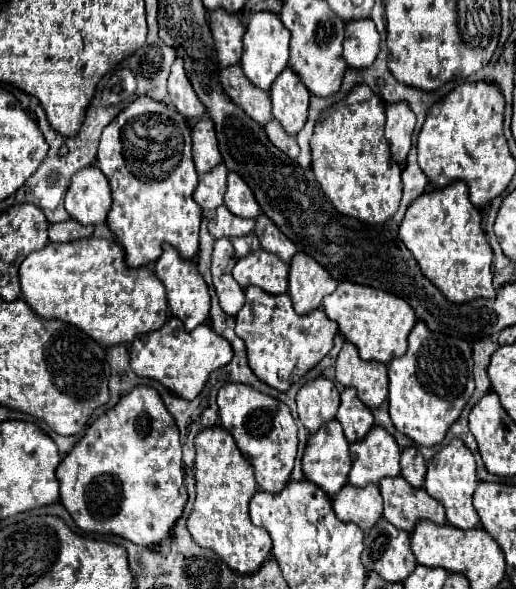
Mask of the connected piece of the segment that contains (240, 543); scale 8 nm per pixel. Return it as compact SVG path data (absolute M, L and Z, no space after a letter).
M207 427L197 433L195 449L197 499L187 519L187 529L197 545L213 549L233 571L253 573L265 563L271 551L269 533L249 519L249 501L257 491L253 467L243 459L231 433L223 427Z

